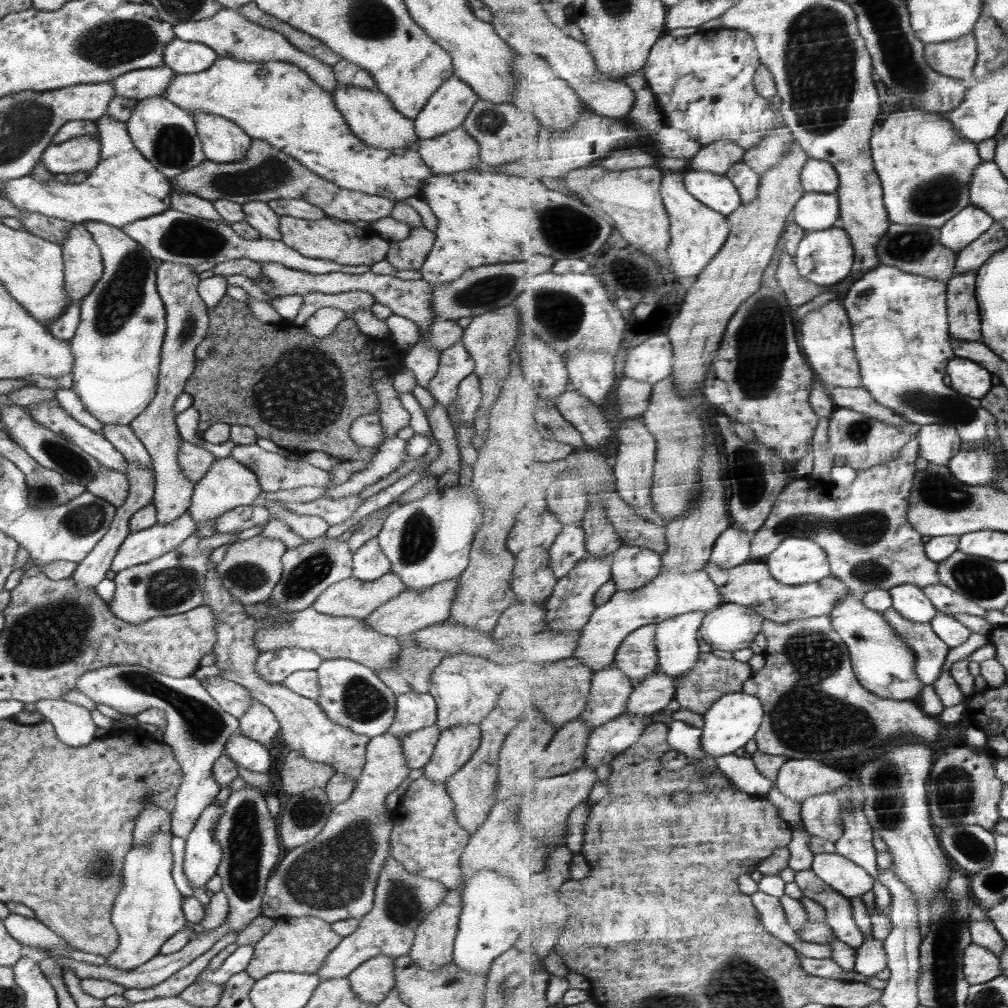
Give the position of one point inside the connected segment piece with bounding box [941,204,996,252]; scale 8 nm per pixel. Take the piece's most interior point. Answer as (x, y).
(972, 223)

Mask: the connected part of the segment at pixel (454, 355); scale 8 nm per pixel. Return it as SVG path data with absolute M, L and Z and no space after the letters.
M462 341L439 354L438 371L427 390L449 414L455 412L454 401L458 397L458 385L466 376L474 373L474 368L474 360L464 348Z

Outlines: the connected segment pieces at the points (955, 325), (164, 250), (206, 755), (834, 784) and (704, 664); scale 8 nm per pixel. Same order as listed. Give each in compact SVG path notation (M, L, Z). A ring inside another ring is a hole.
M966 271L949 281L949 316L954 339L983 341L982 310L978 304L977 271Z
M166 209L163 213L153 214L148 218L139 218L129 222L121 228L130 238L143 246L155 259L164 262L188 264L196 266L204 262L214 262L219 265L236 258L250 258L256 262L273 262L303 270L310 274L328 274L329 272L343 272L346 274L362 274L370 271L370 266L348 266L323 258L308 258L302 256L297 250L286 246L281 240L260 237L257 239L242 238L236 234L229 223L198 218L179 210Z
M111 664L89 670L77 680L76 689L96 704L107 704L121 714L137 715L149 708L158 708L167 714L164 742L173 750L183 772L171 816L170 833L186 841L200 814L215 802L221 789L211 770L214 761L224 754L230 735L238 732L239 718L222 710L197 678L176 678L138 664Z
M814 758L791 759L782 767L776 788L787 794L789 798L794 798L794 801L803 803L819 794L834 793L835 790L852 781L842 768L830 768L828 764L830 762L822 762Z
M702 652L700 658L701 660L694 667L694 670L685 673L685 678L678 686L677 700L682 708L687 708L703 715L727 694L744 692L745 685L751 680L752 674L755 674L755 670L752 670L752 666L748 664L748 661L724 660L724 658L720 658L711 652Z

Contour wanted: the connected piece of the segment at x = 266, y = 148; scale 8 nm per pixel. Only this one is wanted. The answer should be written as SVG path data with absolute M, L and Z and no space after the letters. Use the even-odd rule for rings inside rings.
M254 139L244 155L237 161L214 162L204 159L190 170L185 170L170 178L172 189L182 193L193 194L204 200L229 200L238 204L250 201L269 200L277 198L296 198L306 200L319 206L328 217L335 216L342 221L364 220L372 223L390 216L395 201L378 195L371 195L355 190L343 189L329 180L320 178L310 169L302 166L289 154L276 150L270 143Z

